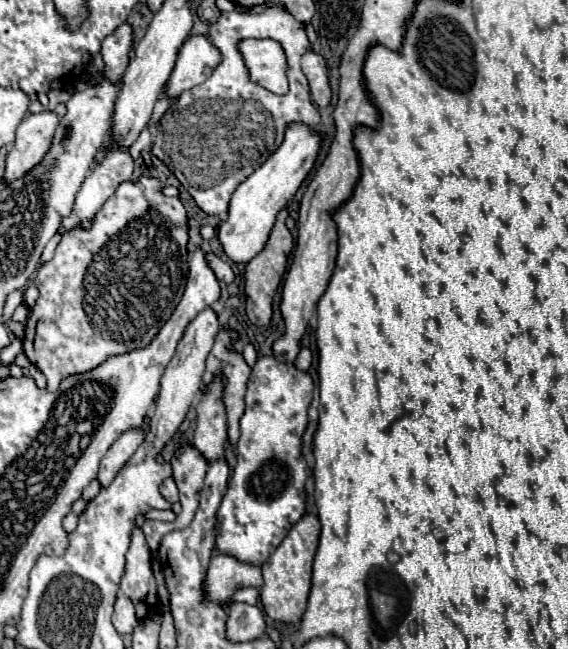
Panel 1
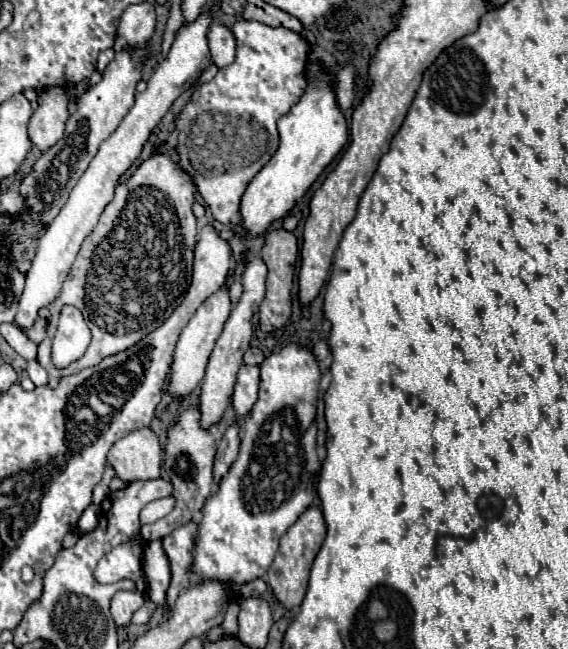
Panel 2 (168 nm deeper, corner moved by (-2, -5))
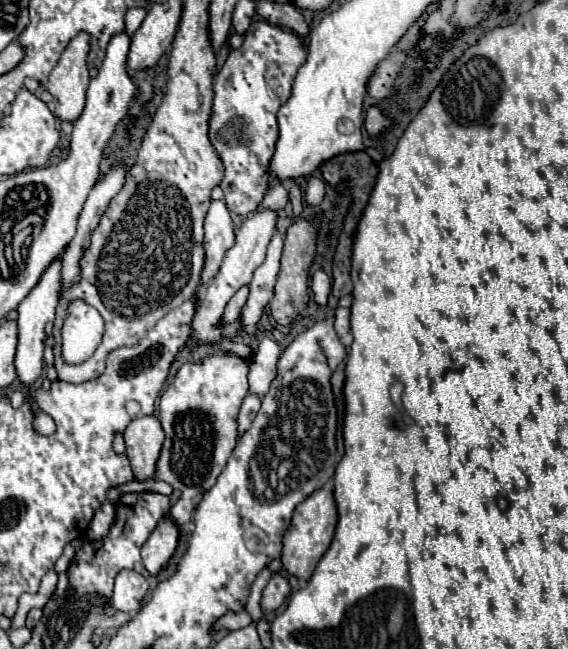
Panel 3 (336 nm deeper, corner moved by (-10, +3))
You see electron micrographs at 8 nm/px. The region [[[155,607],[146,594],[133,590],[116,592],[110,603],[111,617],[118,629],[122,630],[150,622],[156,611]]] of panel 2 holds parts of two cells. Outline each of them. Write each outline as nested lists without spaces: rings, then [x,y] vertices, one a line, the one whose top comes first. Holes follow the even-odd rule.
[[[132,591],[115,593],[110,603],[111,617],[118,629],[128,630],[132,627],[132,616],[148,601],[146,594]]]
[[[151,599],[146,601],[146,604],[140,610],[135,611],[132,616],[132,625],[144,625],[150,622],[151,617],[153,616],[156,605]]]

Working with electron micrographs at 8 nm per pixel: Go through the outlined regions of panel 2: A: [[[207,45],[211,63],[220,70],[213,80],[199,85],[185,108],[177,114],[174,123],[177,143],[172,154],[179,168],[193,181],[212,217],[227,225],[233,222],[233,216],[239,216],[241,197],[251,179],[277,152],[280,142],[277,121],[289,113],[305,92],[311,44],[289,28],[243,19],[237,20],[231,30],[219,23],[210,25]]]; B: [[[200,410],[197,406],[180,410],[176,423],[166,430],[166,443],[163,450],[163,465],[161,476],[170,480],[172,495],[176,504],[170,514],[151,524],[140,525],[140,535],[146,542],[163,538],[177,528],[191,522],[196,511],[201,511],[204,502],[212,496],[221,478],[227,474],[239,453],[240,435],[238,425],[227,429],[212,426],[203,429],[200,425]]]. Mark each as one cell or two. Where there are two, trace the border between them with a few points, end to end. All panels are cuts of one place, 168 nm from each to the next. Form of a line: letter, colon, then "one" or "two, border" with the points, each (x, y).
A: two, border (231, 30), (235, 42), (234, 59), (220, 69)
B: two, border (223, 429), (212, 463), (212, 480), (215, 487)

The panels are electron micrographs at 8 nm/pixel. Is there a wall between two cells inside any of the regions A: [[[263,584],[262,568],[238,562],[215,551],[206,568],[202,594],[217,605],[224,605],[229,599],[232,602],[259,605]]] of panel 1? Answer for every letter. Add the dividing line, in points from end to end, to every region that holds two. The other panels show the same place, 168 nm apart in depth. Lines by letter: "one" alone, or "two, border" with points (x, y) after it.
A: two, border (259, 590), (252, 586), (244, 586), (237, 588), (230, 598)

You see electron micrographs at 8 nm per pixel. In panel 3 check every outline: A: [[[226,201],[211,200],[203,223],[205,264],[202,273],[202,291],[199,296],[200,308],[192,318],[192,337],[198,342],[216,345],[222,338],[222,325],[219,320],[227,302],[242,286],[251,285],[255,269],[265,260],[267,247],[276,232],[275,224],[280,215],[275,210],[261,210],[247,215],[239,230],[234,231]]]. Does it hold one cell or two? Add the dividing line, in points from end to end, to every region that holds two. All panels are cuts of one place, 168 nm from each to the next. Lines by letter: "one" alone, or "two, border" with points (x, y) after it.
A: two, border (235, 231), (234, 241), (224, 253), (218, 270), (211, 279), (203, 284)

